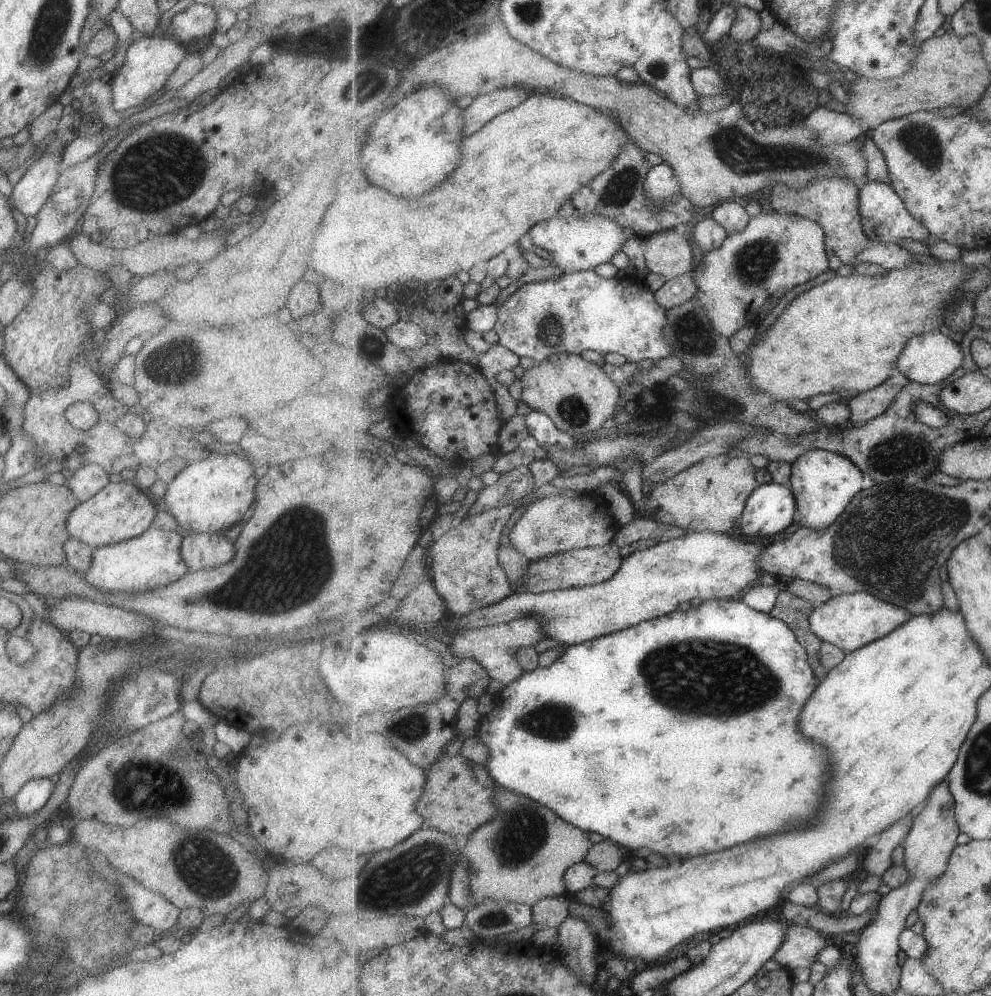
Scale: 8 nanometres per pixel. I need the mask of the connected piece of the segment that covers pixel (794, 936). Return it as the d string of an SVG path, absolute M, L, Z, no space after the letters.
M791 923L787 940L773 956L774 961L790 971L793 968L811 968L818 961L817 956L827 948L825 938L814 928Z

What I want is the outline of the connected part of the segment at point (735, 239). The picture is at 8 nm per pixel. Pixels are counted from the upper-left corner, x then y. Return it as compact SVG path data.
M760 212L743 232L728 234L721 248L703 256L703 262L694 270L698 290L692 298L709 315L715 330L729 338L743 326L753 325L759 308L769 298L777 304L786 292L829 268L826 238L825 230L809 218Z

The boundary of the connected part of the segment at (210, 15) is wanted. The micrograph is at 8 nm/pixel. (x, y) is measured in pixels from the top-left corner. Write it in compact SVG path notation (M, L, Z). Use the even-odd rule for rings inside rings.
M192 2L169 18L169 28L161 38L186 47L199 38L211 37L215 33L215 20L217 16L212 7Z

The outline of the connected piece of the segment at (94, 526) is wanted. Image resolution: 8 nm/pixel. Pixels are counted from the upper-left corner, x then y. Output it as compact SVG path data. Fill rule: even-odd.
M133 481L108 482L89 500L80 502L69 512L65 528L69 537L91 547L117 544L135 538L145 532L155 517L156 510L149 501L151 497L143 494Z

